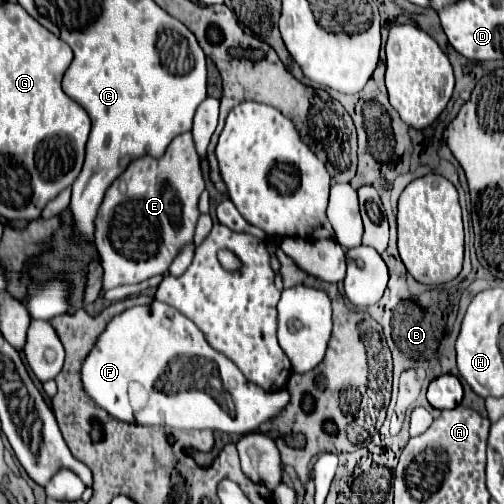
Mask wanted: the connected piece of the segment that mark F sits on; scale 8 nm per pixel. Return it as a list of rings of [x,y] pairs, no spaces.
[[[159,300],[133,306],[117,314],[105,326],[105,330],[97,336],[95,346],[83,360],[81,382],[89,398],[121,422],[135,422],[139,426],[171,426],[179,430],[209,428],[227,434],[249,434],[278,415],[290,400],[287,390],[265,392],[257,384],[249,384],[233,362],[207,344],[199,328],[189,318]]]

